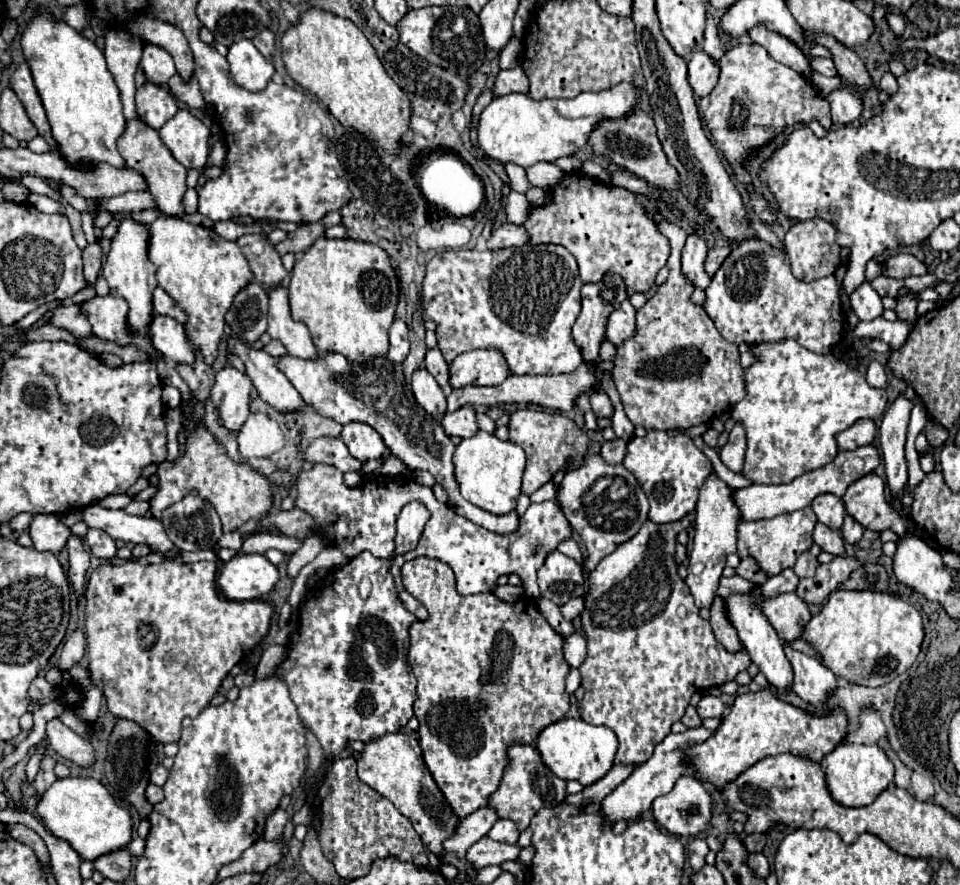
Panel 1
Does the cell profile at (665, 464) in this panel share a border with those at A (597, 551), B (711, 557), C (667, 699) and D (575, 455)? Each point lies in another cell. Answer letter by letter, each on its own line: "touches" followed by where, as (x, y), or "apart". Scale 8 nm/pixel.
A: touches (639, 487)
B: touches (699, 491)
C: touches (669, 521)
D: apart

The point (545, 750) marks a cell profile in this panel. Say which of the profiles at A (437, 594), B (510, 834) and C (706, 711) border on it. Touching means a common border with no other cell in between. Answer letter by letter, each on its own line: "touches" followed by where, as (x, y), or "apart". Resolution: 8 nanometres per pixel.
A: touches (548, 725)
B: apart
C: apart

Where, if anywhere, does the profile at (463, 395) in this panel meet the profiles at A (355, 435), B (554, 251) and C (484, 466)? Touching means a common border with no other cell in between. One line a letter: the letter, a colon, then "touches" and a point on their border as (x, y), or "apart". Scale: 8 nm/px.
A: apart
B: touches (564, 373)
C: apart

